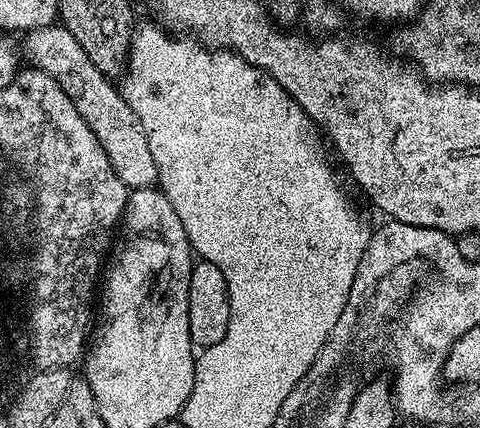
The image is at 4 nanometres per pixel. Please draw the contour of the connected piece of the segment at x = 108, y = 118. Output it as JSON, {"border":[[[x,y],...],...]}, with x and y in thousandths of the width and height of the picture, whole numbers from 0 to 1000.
{"border":[[[129,56],[75,63],[50,84],[48,129],[67,145],[75,164],[98,171],[138,217],[156,245],[165,269],[223,357],[231,390],[242,409],[267,437],[313,437],[327,428],[329,388],[315,360],[315,339],[306,332],[304,304],[290,273],[263,241],[242,196],[175,121],[165,96]]]}

